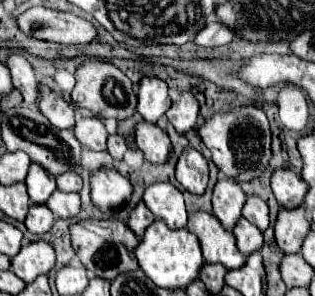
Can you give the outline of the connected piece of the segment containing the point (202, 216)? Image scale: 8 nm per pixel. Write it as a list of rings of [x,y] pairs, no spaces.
[[[197,212],[189,216],[189,232],[193,232],[203,248],[205,262],[223,264],[227,270],[241,268],[245,264],[245,256],[237,252],[237,244],[233,234],[227,232],[221,222],[207,212]]]

